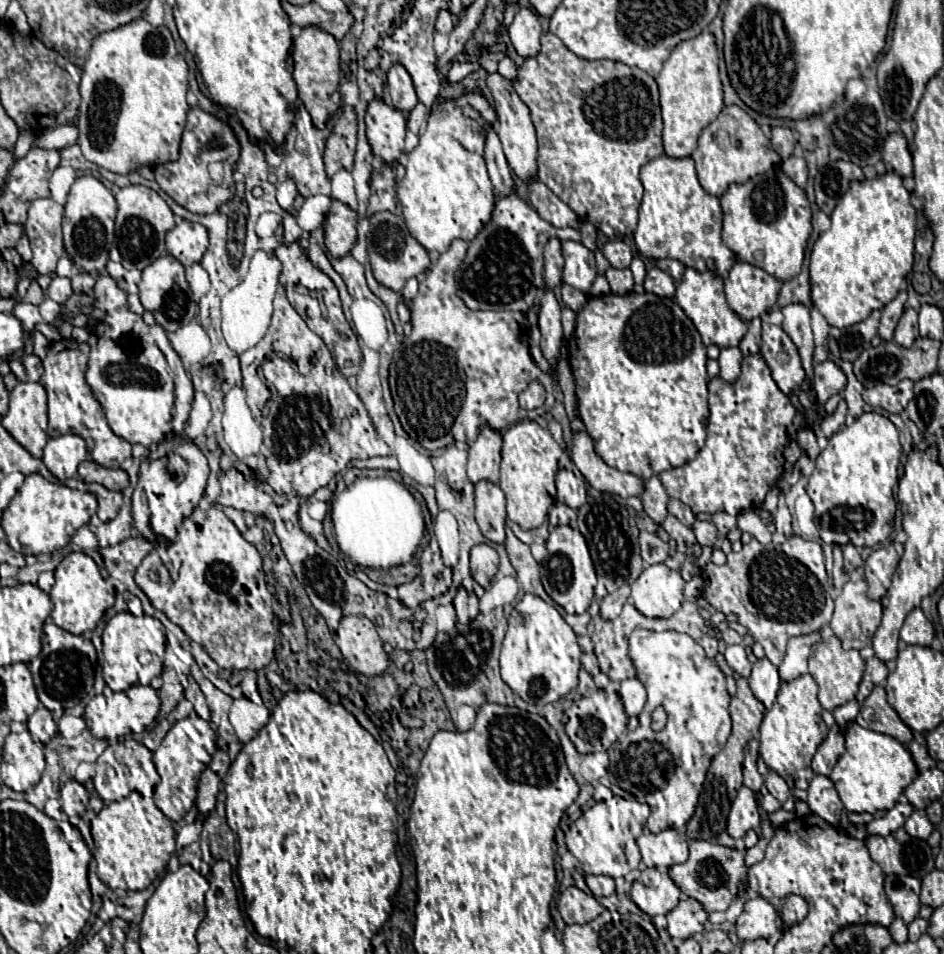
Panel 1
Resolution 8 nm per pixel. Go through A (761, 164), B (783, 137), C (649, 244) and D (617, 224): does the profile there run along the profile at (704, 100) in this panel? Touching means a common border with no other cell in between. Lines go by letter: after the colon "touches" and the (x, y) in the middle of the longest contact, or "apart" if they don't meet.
A: touches (703, 128)
B: apart
C: touches (676, 157)
D: touches (660, 115)

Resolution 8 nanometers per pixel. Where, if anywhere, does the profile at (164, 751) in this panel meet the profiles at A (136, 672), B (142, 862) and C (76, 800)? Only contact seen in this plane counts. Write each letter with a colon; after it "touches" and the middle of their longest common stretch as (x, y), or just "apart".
A: apart
B: touches (162, 812)
C: apart

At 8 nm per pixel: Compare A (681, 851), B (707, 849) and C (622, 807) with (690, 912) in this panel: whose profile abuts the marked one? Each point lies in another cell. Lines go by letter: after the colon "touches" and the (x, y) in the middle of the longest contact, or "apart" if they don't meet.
A: apart
B: touches (697, 901)
C: apart

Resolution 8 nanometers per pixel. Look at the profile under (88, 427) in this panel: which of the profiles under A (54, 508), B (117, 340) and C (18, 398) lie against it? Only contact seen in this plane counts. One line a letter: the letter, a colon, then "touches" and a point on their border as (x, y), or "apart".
A: apart
B: touches (99, 401)
C: touches (46, 406)

